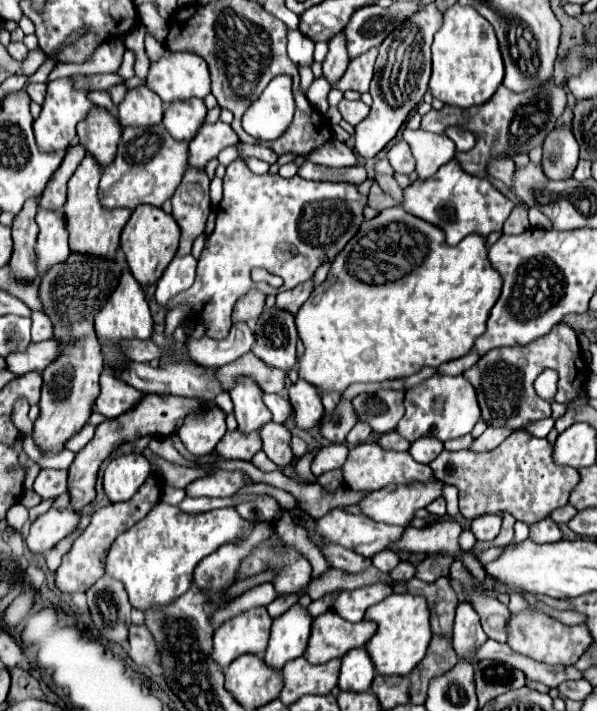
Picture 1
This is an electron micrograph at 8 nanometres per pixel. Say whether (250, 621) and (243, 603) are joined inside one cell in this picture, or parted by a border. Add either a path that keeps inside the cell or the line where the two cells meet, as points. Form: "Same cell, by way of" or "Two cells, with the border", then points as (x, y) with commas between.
Two cells, with the border (213, 632), (219, 630), (224, 623), (236, 618), (236, 615), (244, 614), (244, 611), (255, 610), (256, 607), (267, 608)

